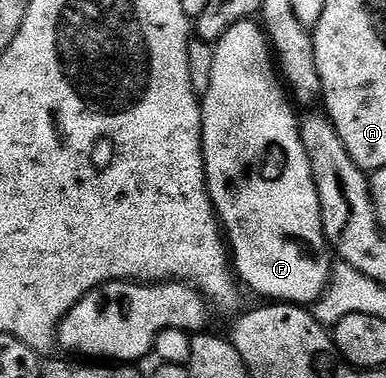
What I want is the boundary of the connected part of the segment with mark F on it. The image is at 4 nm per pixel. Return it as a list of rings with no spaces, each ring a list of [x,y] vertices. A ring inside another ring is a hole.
[[[252,18],[230,26],[230,30],[215,41],[214,70],[210,70],[210,86],[202,96],[204,173],[208,193],[221,229],[226,233],[230,263],[237,281],[247,291],[249,288],[260,296],[268,296],[264,298],[269,301],[308,306],[319,300],[328,287],[334,260],[326,251],[318,190],[314,186],[310,158],[306,158],[306,146],[302,146],[295,110],[282,83],[268,33]]]

